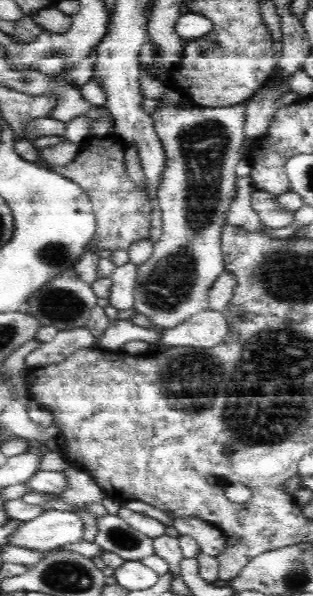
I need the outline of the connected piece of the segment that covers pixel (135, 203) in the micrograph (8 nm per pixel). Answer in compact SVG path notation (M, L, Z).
M114 136L108 140L98 140L97 137L84 137L78 144L76 158L65 166L52 168L42 159L36 163L52 172L68 178L81 188L81 192L88 196L93 208L96 224L96 234L88 242L86 250L128 250L136 240L144 240L150 236L150 220L152 205L144 190L138 188L132 181L125 167L125 150Z

